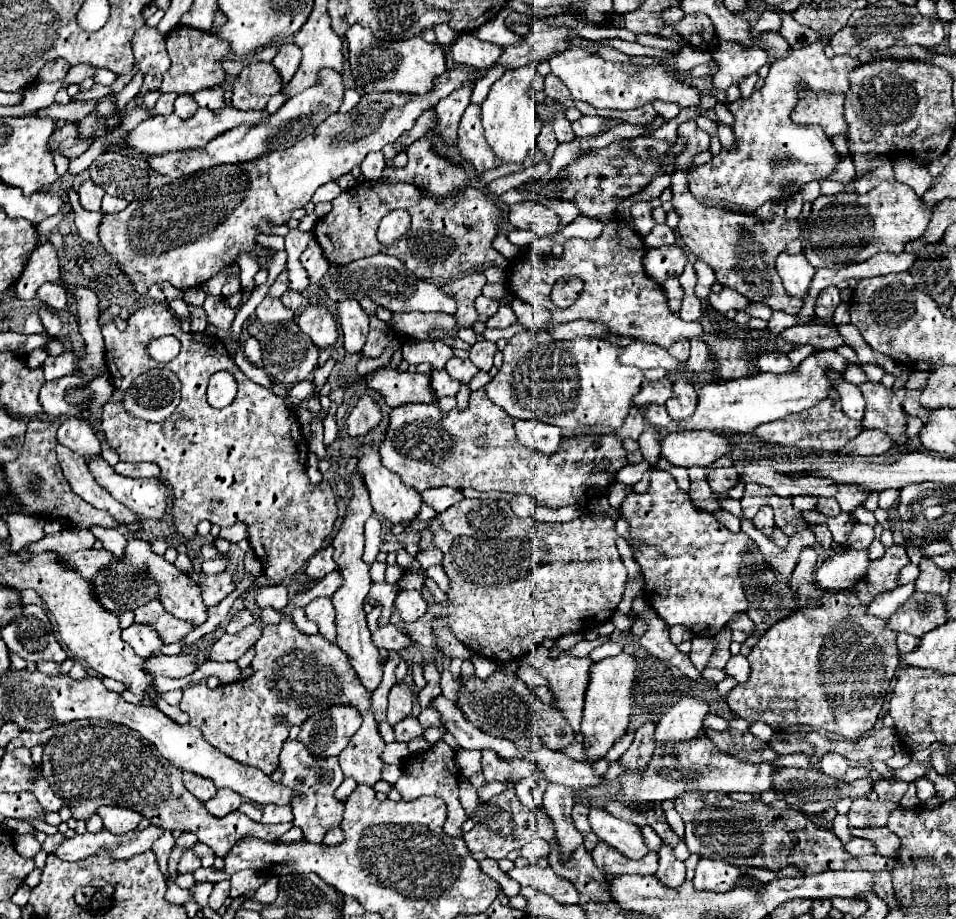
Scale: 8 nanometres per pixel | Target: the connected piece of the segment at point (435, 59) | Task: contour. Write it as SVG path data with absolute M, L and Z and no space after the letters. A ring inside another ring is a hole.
M351 25L345 33L349 41L349 63L355 83L365 91L397 91L397 93L411 93L421 95L435 89L435 77L443 75L447 71L445 63L445 51L439 43L427 43L421 37L399 41L399 43L385 43L377 41L377 37L367 31L367 27Z

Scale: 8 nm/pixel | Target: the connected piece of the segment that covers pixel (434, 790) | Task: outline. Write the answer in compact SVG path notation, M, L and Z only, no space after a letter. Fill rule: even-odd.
M439 741L435 743L435 747L431 747L429 751L425 753L415 753L411 757L407 757L407 761L401 765L401 771L403 775L399 777L399 781L393 785L403 801L409 801L409 799L417 799L421 795L433 795L433 797L441 797L447 805L447 821L445 821L445 833L447 835L453 835L453 837L459 837L463 835L461 833L461 825L463 821L467 819L465 817L465 809L461 807L459 803L459 795L457 795L457 783L459 783L459 769L455 765L455 755L453 755L453 749L445 743L445 741Z

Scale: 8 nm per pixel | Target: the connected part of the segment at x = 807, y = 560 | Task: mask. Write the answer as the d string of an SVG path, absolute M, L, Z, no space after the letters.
M893 545L881 559L869 563L865 577L851 589L827 591L815 583L815 549L805 547L791 575L791 591L795 597L803 597L807 605L803 609L795 609L795 613L787 615L783 621L777 621L759 637L757 645L747 655L751 665L749 679L745 683L737 683L737 687L727 693L729 709L749 723L763 721L773 729L789 725L811 725L815 729L837 733L845 739L859 739L863 733L873 729L889 691L889 683L899 667L899 651L895 647L895 633L885 627L885 619L867 615L867 603L875 593L897 587L897 575L905 565L909 565L905 547Z

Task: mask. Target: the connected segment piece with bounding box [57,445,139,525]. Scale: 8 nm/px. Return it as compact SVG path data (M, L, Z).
M57 445L57 459L61 463L61 469L65 473L65 479L69 481L71 489L85 499L87 503L91 503L97 509L105 509L109 511L117 523L121 525L133 525L135 521L139 521L139 517L129 511L125 505L117 503L97 481L95 477L91 477L91 471L85 463L85 459L77 453L73 453L71 449Z

